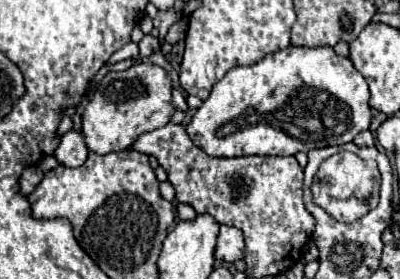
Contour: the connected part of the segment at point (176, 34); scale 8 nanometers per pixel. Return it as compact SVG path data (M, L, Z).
M182 17L180 21L176 21L176 23L170 27L168 35L166 35L166 43L174 45L176 41L184 39L184 37L186 37L186 27L188 27L188 19L186 19L186 17Z

